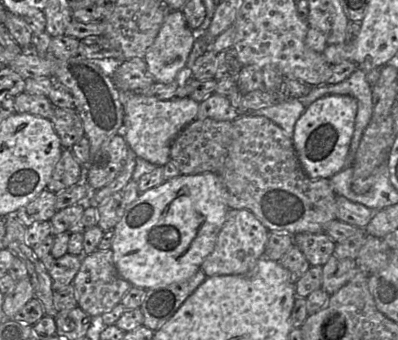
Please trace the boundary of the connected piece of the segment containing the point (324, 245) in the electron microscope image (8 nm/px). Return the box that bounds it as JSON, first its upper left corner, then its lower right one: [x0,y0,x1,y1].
[293,232,335,266]

